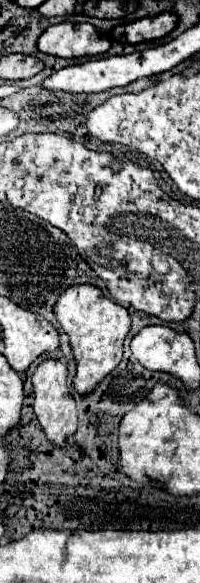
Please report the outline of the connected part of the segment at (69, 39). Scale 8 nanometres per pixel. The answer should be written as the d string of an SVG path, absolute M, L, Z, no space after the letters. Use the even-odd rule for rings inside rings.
M62 22L48 26L38 38L38 50L60 58L82 58L104 54L110 48L110 38L92 24Z

